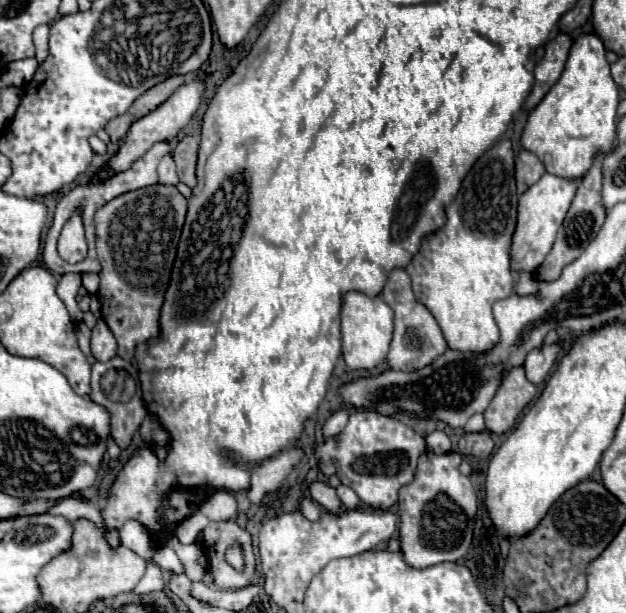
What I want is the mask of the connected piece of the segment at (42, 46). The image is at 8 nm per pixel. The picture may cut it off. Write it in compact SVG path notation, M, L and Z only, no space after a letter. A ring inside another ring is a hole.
M38 26L34 30L34 46L36 46L36 60L42 62L48 56L48 26Z

